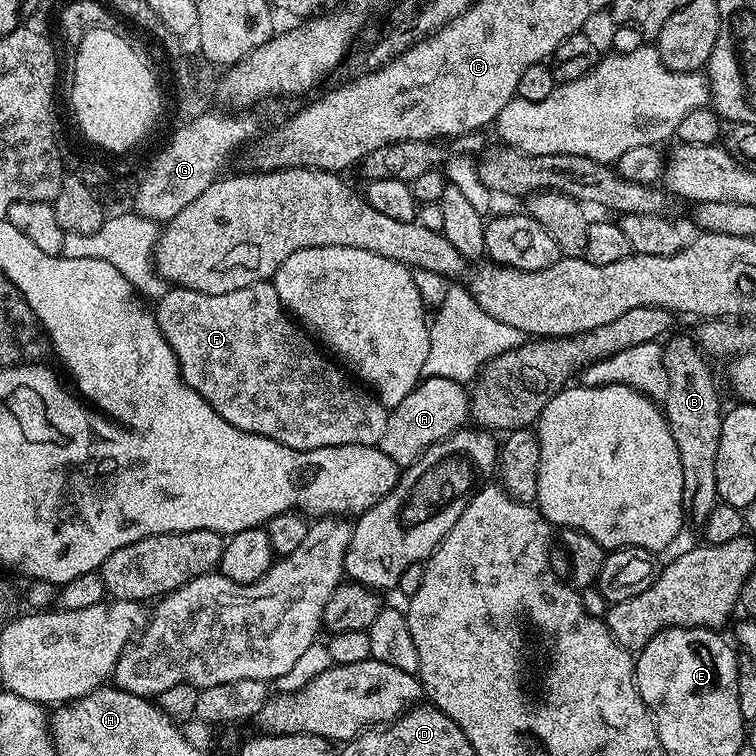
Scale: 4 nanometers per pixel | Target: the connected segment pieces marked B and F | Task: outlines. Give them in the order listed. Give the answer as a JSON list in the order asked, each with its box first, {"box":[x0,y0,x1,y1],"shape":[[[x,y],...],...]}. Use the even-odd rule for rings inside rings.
[{"box":[662,339,725,526],"shape":[[[695,339],[672,340],[663,345],[665,365],[669,372],[669,394],[663,401],[662,411],[670,430],[674,434],[674,442],[678,446],[678,454],[682,458],[683,506],[685,517],[697,526],[707,524],[708,518],[719,501],[717,494],[718,470],[718,438],[722,438],[722,422],[725,409],[720,408],[720,388],[716,385],[716,376],[712,373],[709,357],[700,351]]]},{"box":[154,280,389,450],"shape":[[[263,280],[254,286],[244,286],[242,290],[230,290],[230,294],[202,294],[198,290],[174,286],[159,297],[157,304],[160,305],[155,305],[154,308],[156,321],[166,342],[170,342],[170,350],[174,350],[178,358],[182,378],[191,388],[198,390],[198,394],[202,394],[202,398],[206,398],[206,402],[214,406],[214,410],[218,410],[218,414],[222,414],[222,418],[226,418],[230,426],[238,426],[238,430],[246,430],[250,434],[274,438],[274,442],[282,446],[290,446],[294,450],[318,450],[326,446],[346,446],[347,444],[379,445],[382,433],[386,431],[389,409],[385,408],[367,387],[357,383],[339,363],[333,362],[317,347],[313,337],[286,311],[284,303],[278,298],[275,283]]]}]

